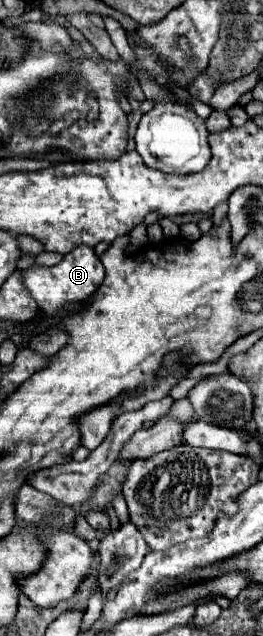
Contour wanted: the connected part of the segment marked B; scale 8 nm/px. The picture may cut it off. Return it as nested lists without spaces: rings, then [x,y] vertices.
[[[78,246],[76,250],[68,252],[60,264],[56,266],[38,266],[30,264],[22,270],[22,286],[30,292],[30,296],[36,300],[38,308],[46,316],[56,316],[64,310],[66,304],[80,304],[88,296],[92,296],[98,286],[104,280],[104,266],[100,258],[94,258],[94,250],[90,246]]]

